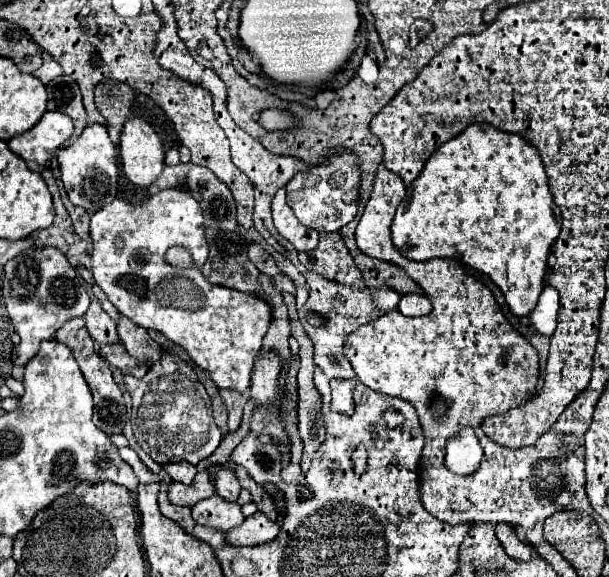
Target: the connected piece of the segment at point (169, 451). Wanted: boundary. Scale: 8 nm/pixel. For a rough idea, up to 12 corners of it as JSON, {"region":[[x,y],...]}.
{"region":[[163,351],[125,375],[137,443],[161,465],[217,449],[211,399]]}

